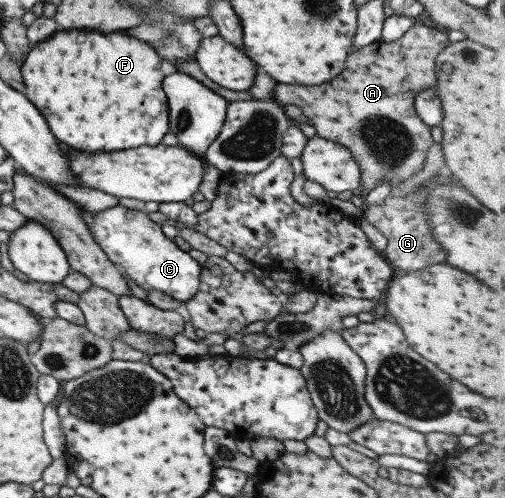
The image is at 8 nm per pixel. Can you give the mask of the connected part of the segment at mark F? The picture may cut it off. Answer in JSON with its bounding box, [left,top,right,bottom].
[19,29,168,154]

